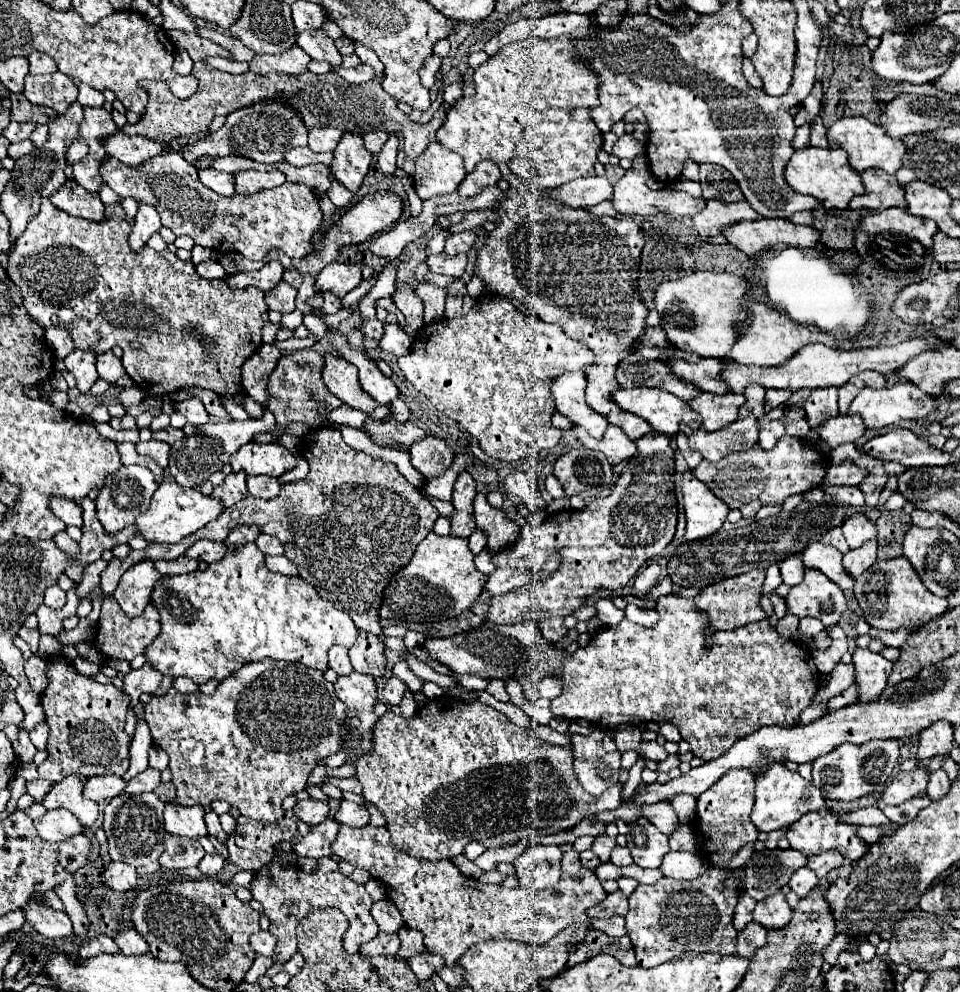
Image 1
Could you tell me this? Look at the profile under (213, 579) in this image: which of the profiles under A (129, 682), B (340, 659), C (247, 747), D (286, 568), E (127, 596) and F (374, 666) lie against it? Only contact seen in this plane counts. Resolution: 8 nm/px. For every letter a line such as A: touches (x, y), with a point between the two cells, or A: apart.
A: touches (153, 669)
B: touches (330, 648)
C: touches (277, 660)
D: touches (276, 572)
E: touches (154, 586)
F: touches (355, 641)

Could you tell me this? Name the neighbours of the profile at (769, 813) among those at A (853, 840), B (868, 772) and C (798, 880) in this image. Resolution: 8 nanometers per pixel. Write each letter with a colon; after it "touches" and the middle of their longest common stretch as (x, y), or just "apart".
A: touches (804, 814)
B: touches (818, 789)
C: apart

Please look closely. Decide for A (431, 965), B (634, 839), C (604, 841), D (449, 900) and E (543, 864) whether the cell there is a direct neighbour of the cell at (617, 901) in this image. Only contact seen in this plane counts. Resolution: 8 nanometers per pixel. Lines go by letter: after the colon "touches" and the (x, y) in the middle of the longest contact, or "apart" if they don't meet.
A: apart
B: apart
C: apart
D: touches (595, 905)
E: apart

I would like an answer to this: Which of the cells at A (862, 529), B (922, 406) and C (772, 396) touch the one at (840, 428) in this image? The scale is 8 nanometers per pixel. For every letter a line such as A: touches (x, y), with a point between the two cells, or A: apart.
A: apart
B: touches (861, 418)
C: apart

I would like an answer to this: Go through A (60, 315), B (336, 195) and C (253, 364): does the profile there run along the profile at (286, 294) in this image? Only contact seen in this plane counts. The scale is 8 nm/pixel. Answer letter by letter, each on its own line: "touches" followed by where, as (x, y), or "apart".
A: touches (265, 301)
B: apart
C: apart

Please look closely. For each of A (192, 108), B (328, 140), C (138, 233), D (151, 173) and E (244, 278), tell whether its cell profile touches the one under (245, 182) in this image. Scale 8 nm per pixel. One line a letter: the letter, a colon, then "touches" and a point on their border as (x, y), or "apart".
A: apart
B: apart
C: apart
D: touches (261, 189)
E: apart

